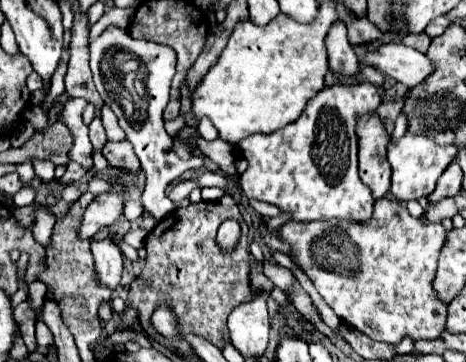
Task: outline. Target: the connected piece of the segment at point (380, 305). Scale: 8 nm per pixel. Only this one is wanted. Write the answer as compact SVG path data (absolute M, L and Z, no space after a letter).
M378 199L368 221L286 221L278 229L278 237L290 245L290 257L312 279L318 293L334 309L334 313L350 327L368 335L374 341L396 345L404 337L412 341L440 339L446 331L448 303L444 303L434 289L436 263L446 245L446 229L442 225L422 225L410 217L408 209L394 199Z

